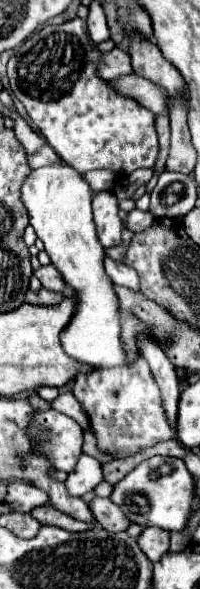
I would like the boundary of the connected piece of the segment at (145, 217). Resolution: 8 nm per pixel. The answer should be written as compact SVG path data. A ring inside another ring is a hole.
M133 209L127 213L127 217L123 219L123 229L129 229L133 233L141 233L145 231L151 223L155 221L155 217L147 211L139 211L139 209Z

